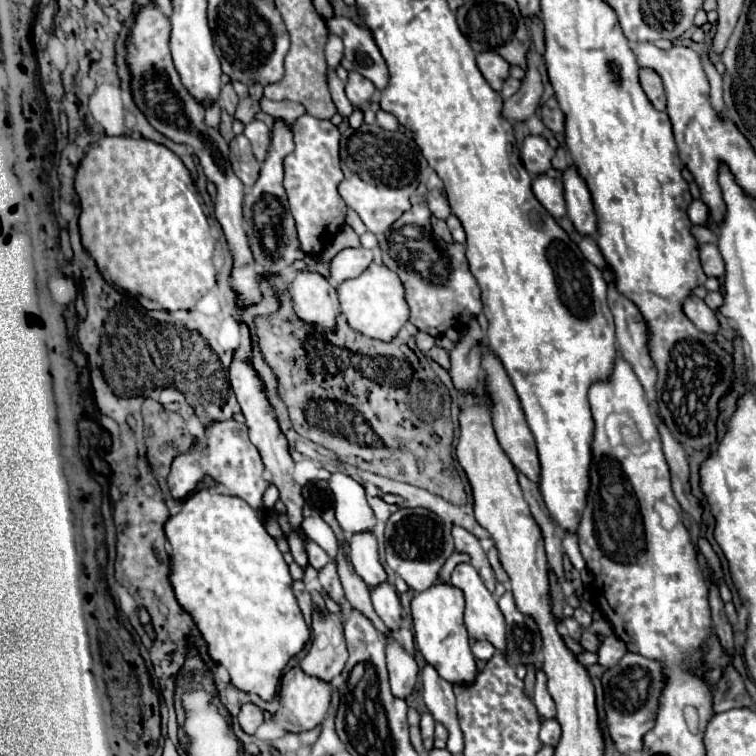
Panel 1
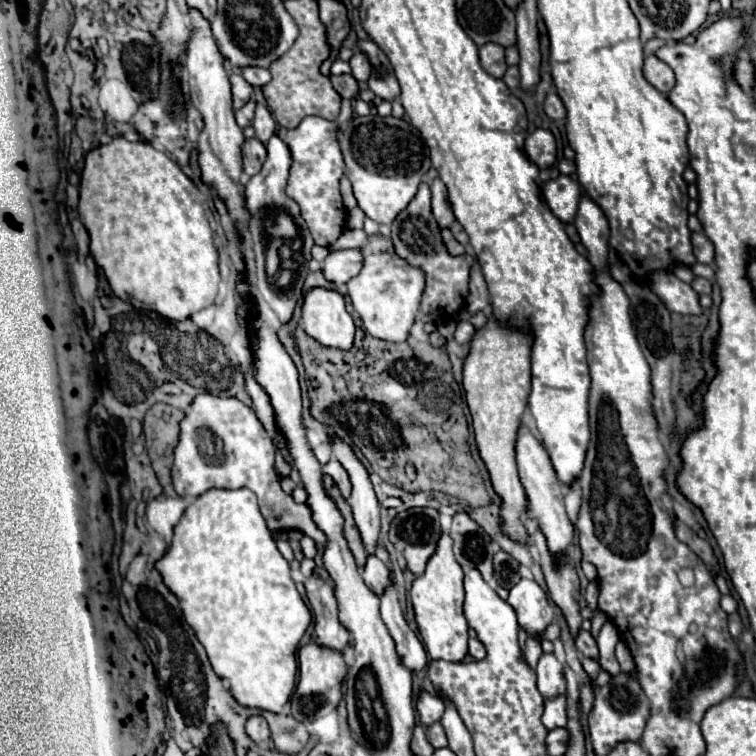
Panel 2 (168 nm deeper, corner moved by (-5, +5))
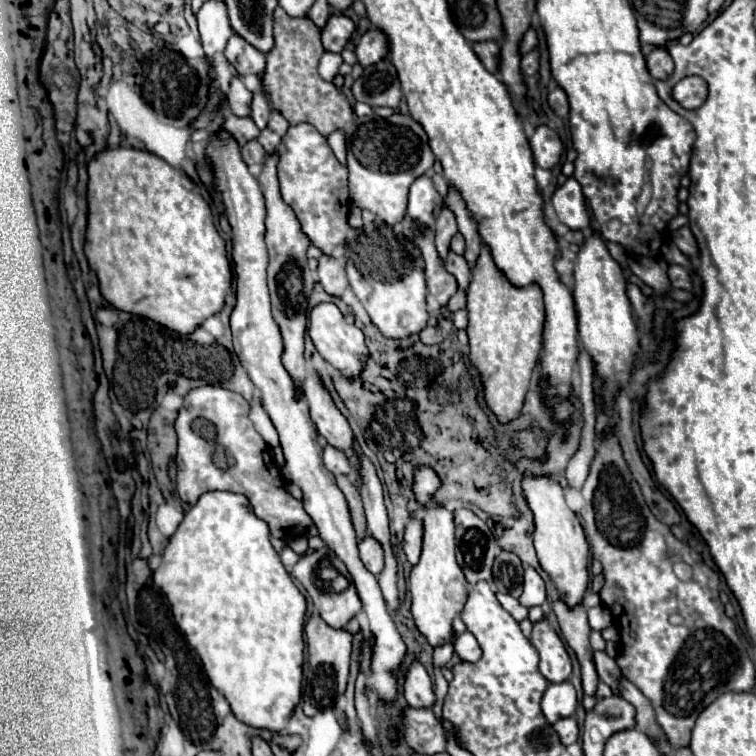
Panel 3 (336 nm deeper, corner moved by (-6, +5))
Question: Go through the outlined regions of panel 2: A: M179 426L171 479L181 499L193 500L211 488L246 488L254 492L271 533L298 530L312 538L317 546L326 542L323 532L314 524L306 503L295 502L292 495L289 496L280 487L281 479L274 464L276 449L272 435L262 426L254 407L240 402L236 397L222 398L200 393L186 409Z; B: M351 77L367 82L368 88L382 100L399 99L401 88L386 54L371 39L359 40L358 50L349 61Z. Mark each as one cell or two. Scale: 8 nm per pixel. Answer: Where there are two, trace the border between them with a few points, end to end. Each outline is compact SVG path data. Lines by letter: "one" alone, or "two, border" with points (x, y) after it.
A: one
B: two, border (358, 50), (361, 50), (367, 56), (370, 63), (370, 73), (366, 78), (367, 81)

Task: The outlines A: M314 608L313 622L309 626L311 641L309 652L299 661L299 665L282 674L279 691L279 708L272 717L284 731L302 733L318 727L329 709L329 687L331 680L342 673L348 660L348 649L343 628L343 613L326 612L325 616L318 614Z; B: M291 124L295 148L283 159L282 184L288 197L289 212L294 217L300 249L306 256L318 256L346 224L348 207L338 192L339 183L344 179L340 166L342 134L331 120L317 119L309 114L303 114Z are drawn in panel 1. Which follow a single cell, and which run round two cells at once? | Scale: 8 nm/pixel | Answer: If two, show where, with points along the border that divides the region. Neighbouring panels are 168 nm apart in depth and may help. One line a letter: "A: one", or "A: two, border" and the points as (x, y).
A: two, border (297, 666), (311, 677), (316, 677), (328, 685)
B: one

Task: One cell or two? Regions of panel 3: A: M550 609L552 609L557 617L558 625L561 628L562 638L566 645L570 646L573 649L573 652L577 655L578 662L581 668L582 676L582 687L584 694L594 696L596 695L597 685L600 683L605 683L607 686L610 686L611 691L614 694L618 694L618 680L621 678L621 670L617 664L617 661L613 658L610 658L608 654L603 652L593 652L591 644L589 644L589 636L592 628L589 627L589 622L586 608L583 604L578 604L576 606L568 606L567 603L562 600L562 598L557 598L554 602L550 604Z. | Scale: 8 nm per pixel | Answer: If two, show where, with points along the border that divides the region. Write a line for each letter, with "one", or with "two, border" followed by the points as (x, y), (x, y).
A: two, border (594, 652), (593, 663), (600, 682)

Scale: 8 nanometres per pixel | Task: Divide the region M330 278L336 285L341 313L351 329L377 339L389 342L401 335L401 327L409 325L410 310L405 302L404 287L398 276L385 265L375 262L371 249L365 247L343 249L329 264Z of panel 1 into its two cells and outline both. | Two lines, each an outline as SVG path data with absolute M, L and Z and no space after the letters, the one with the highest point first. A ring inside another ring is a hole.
M365 247L343 249L337 253L329 264L330 278L335 285L343 283L343 281L351 280L358 277L375 262L375 255L371 249Z
M380 262L371 263L361 275L336 285L341 313L351 329L377 339L389 342L401 335L401 327L409 325L410 310L405 302L404 287L398 276Z

